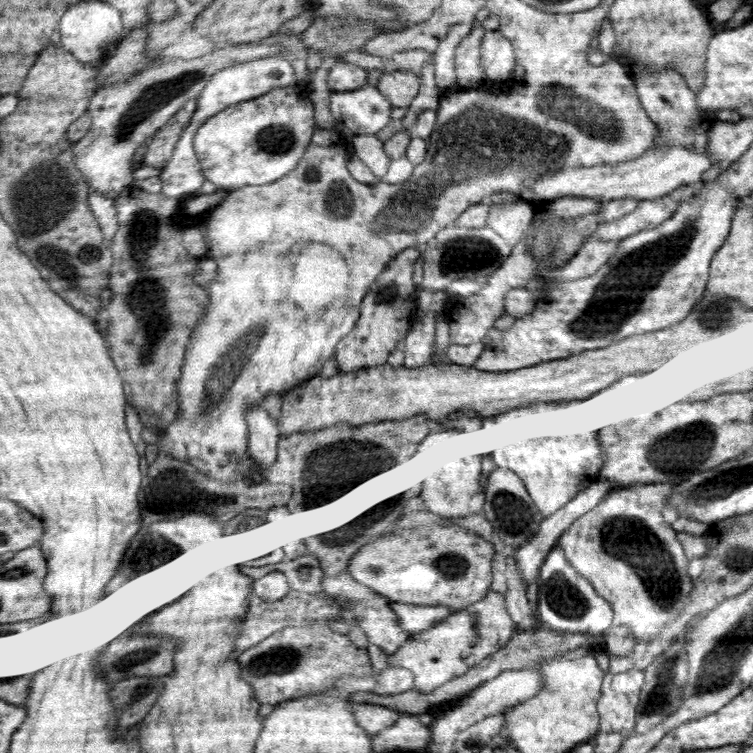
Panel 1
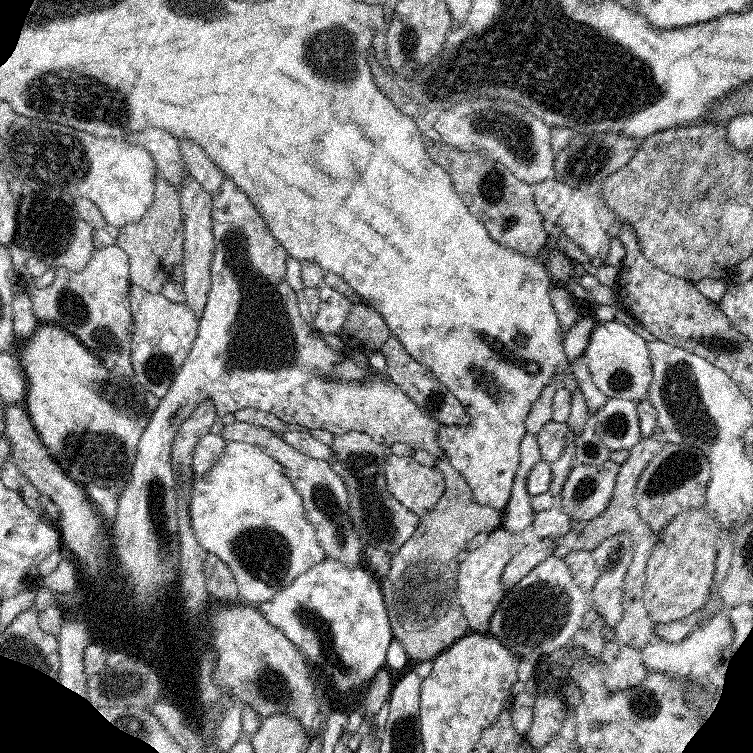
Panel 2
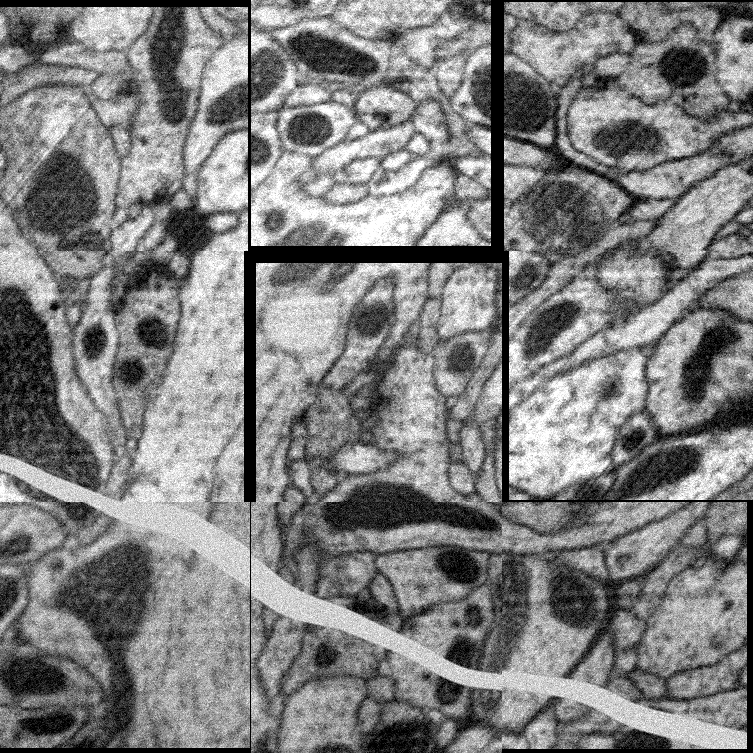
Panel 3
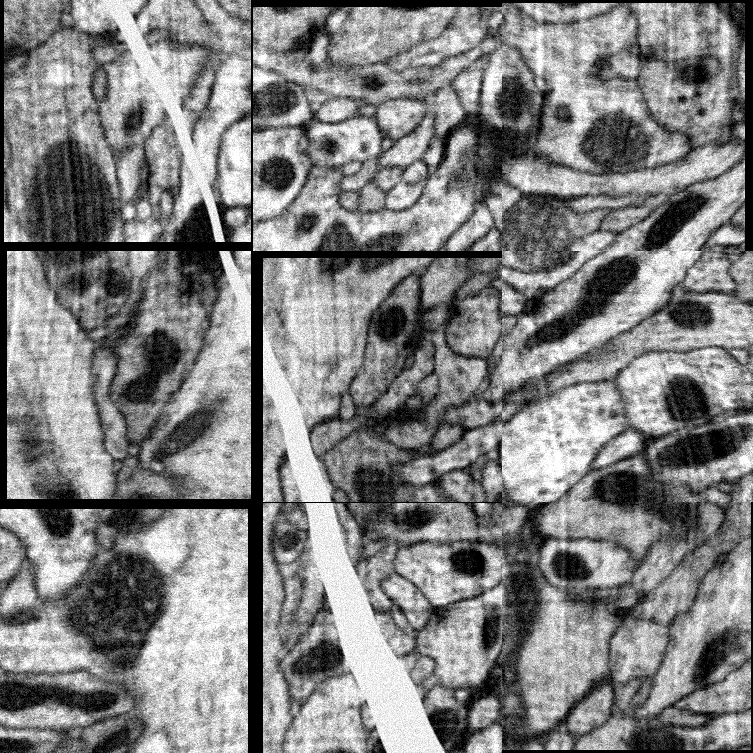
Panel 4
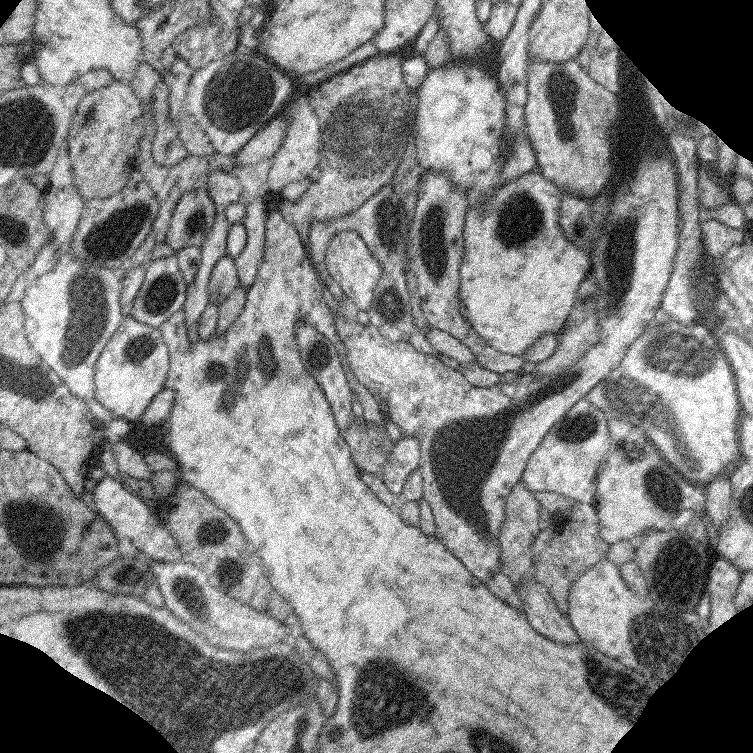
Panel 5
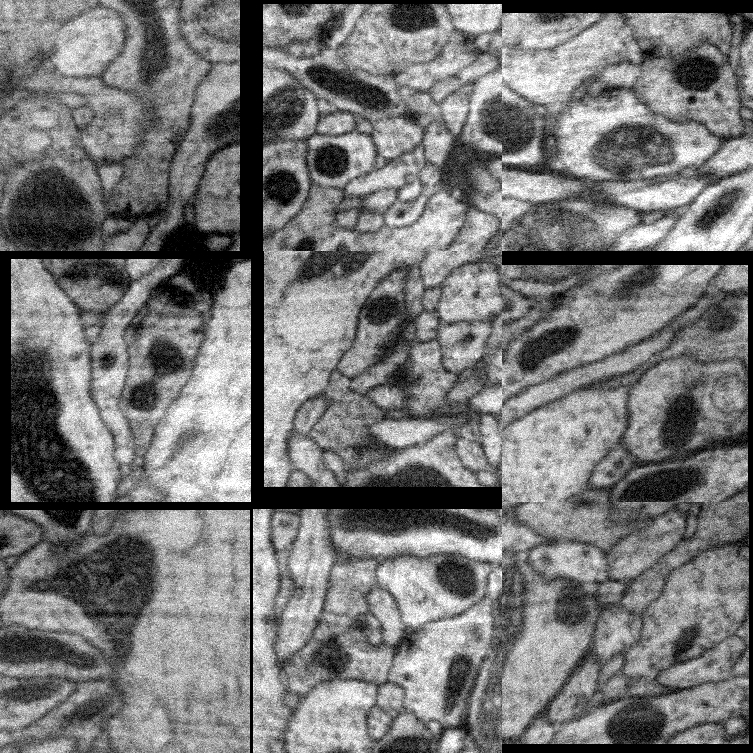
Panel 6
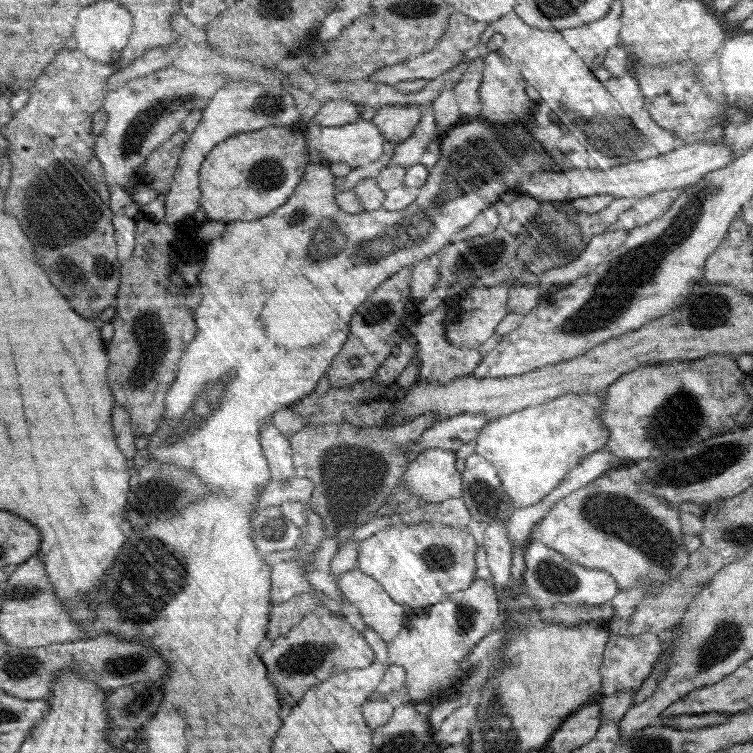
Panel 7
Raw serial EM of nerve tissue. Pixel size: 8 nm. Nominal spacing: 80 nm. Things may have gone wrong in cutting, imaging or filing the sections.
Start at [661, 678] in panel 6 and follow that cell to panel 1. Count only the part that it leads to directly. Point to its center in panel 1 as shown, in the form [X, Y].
[733, 725]

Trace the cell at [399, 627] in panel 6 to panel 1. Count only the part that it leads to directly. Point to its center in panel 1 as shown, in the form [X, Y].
[372, 608]

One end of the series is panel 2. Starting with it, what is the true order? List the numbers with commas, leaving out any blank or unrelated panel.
2, 5, 3, 6, 4, 7, 1

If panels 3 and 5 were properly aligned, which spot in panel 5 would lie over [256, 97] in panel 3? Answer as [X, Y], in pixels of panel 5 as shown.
[104, 320]

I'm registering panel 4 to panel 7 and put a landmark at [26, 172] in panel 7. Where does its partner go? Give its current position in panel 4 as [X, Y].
[30, 163]

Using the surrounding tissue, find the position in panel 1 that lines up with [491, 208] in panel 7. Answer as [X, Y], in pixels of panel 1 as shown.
[480, 200]

